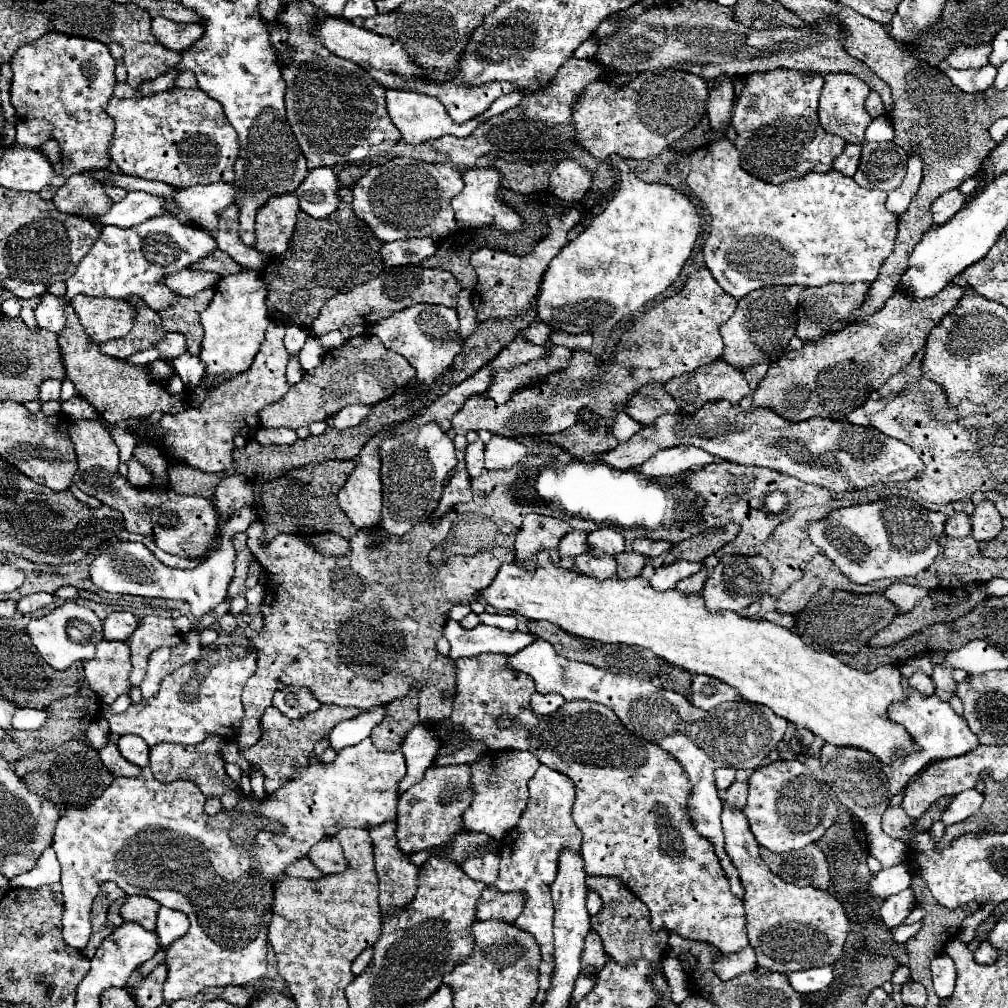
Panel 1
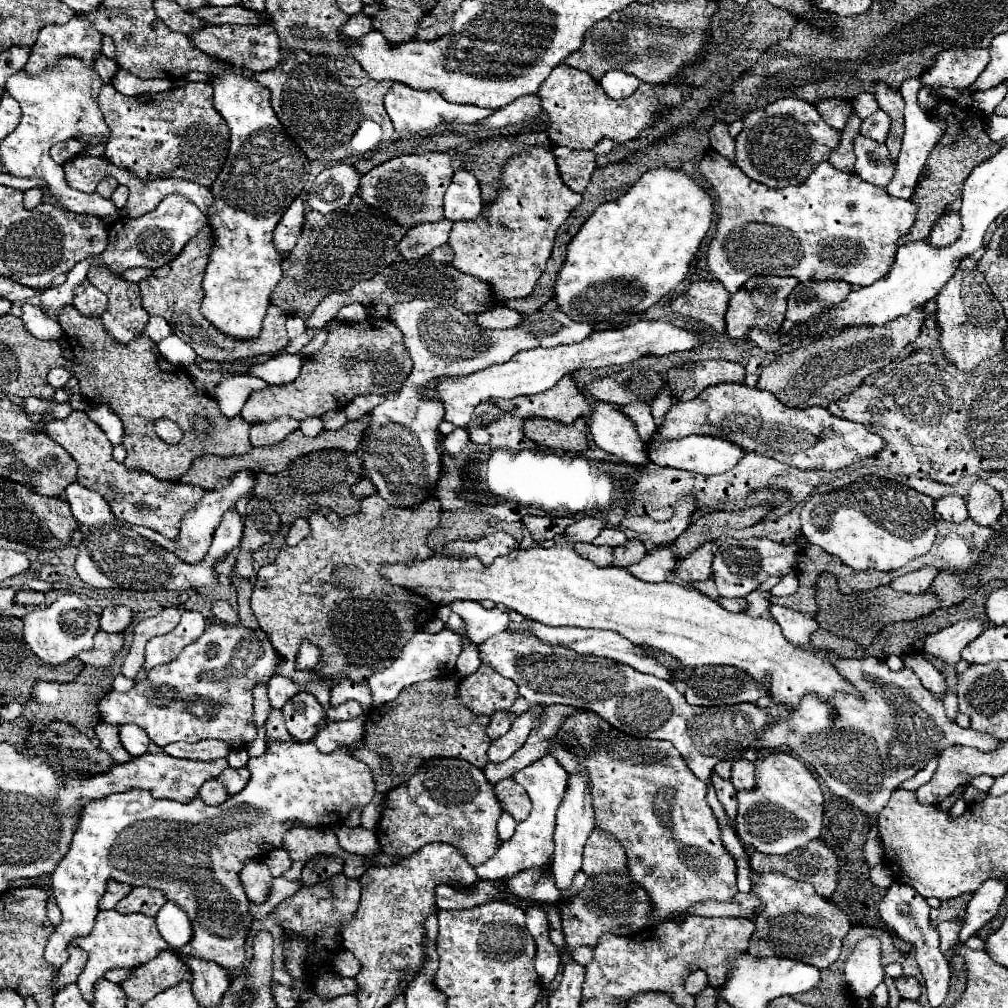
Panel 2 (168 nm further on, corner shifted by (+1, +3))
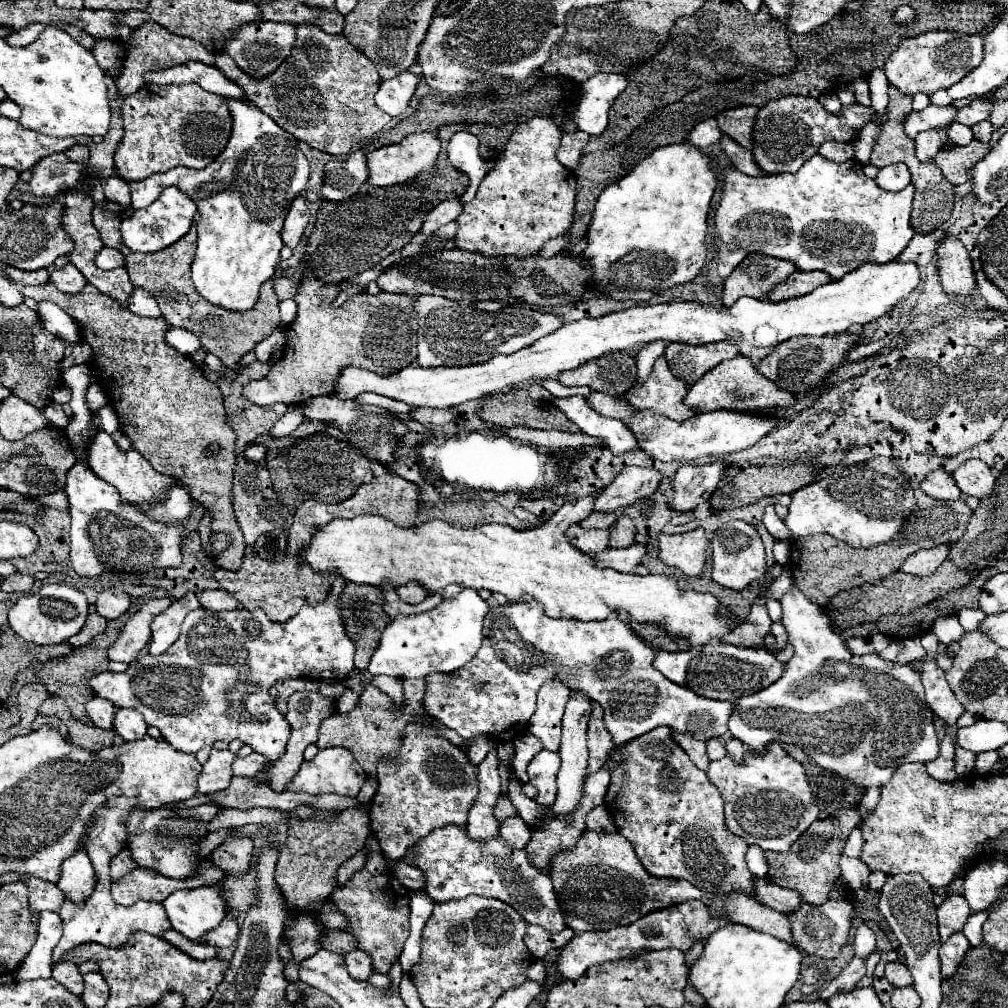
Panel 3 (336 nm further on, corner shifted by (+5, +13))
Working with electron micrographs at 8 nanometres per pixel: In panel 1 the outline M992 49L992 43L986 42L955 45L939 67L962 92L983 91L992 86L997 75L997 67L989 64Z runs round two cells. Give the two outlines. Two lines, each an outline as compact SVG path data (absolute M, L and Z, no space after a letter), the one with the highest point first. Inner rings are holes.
M981 42L974 45L959 44L951 48L947 64L958 70L978 69L989 63L992 43Z
M945 60L939 67L955 86L961 88L962 92L969 93L983 91L986 87L992 86L997 75L997 67L989 63L978 69L958 70L949 66Z

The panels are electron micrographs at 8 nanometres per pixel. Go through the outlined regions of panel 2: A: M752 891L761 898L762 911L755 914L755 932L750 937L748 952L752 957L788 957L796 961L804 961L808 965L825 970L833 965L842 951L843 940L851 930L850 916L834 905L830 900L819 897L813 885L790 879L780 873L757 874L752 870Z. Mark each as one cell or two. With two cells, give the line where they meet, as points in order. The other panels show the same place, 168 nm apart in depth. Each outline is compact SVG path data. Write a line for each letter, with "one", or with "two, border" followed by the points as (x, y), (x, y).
A: one

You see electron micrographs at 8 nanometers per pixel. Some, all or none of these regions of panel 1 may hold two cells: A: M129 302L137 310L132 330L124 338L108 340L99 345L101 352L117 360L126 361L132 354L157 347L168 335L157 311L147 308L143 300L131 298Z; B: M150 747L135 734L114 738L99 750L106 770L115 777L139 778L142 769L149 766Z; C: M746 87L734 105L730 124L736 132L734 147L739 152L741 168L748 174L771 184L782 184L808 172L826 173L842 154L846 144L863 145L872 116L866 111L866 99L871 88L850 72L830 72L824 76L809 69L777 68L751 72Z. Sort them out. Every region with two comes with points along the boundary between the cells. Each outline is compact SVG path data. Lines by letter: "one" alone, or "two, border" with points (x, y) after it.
A: one
B: two, border (114, 739), (118, 751), (141, 769)
C: two, border (824, 76), (818, 96), (818, 121), (829, 133), (838, 135), (846, 143)

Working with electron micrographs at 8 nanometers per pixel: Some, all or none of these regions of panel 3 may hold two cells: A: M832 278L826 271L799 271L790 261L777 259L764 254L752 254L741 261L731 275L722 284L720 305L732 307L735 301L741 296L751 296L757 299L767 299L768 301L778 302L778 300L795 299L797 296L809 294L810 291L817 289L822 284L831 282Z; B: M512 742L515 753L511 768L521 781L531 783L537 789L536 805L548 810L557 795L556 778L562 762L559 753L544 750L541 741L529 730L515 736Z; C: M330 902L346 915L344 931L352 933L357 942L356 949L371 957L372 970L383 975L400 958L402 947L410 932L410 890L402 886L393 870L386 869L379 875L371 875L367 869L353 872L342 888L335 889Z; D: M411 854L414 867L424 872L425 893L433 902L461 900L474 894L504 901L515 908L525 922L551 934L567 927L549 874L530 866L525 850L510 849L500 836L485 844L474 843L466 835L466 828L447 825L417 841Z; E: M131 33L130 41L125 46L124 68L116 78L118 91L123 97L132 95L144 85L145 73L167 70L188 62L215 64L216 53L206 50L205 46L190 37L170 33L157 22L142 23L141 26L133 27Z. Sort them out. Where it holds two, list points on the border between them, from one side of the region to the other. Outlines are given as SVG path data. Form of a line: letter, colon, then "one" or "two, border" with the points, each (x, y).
A: two, border (795, 269), (780, 282), (766, 297)
B: two, border (543, 750), (526, 766), (528, 781)
C: one
D: one
E: one

